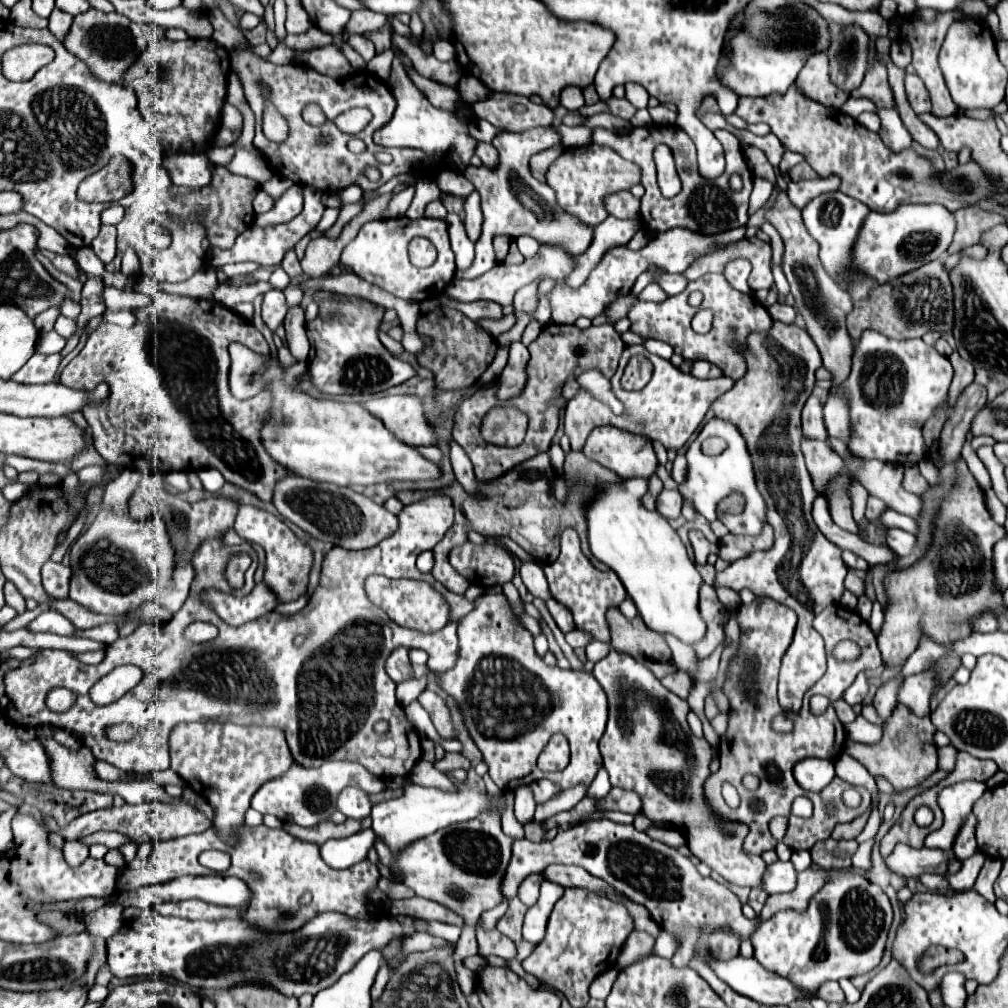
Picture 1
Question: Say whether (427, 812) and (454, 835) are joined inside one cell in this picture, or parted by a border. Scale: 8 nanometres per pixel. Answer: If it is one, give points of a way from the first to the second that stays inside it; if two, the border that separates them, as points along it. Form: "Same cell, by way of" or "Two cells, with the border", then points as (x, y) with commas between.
Two cells, with the border (408, 848), (417, 843), (417, 840), (429, 837), (435, 832), (453, 824), (476, 818), (480, 813), (486, 813), (486, 811)

